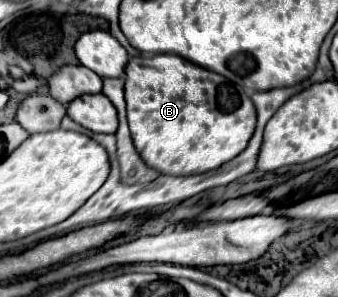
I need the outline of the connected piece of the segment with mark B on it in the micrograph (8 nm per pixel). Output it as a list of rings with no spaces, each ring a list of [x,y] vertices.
[[[162,53],[154,57],[132,57],[126,65],[126,105],[128,105],[128,125],[134,139],[134,147],[146,163],[166,175],[190,175],[206,173],[218,169],[218,165],[230,161],[240,151],[246,149],[254,127],[256,109],[242,87],[230,83],[226,77],[194,65],[178,55]]]

